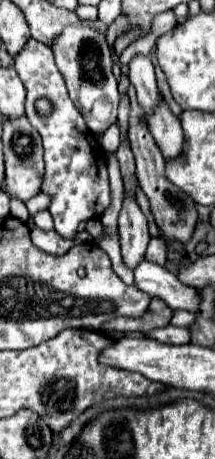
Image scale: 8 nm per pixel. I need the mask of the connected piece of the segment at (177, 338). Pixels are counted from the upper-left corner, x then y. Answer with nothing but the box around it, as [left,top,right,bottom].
[147,325,191,345]

